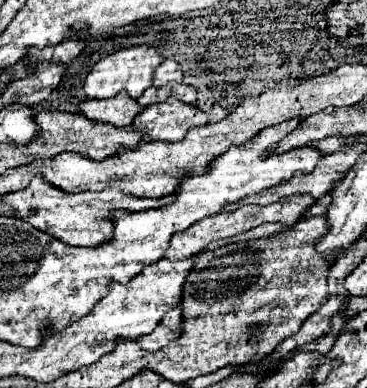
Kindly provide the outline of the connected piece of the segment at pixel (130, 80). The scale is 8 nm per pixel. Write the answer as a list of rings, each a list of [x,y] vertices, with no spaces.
[[[132,46],[118,50],[106,58],[102,58],[86,76],[84,82],[84,92],[88,98],[112,98],[120,90],[126,90],[130,96],[138,98],[146,88],[152,86],[154,72],[160,66],[162,56],[152,48],[152,46]]]

